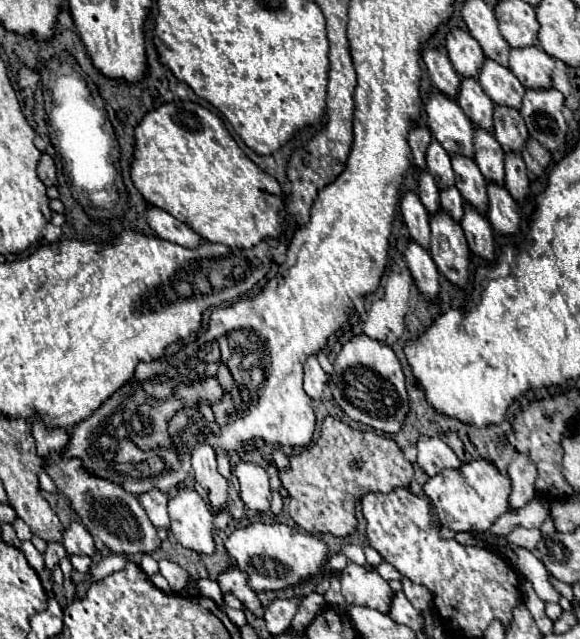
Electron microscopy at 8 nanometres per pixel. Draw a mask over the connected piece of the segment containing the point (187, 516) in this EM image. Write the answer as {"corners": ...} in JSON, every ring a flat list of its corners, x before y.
{"corners":[[181,487,169,501,171,533,177,541,197,551,199,555,211,555,215,551,213,541,213,513,195,489]]}

